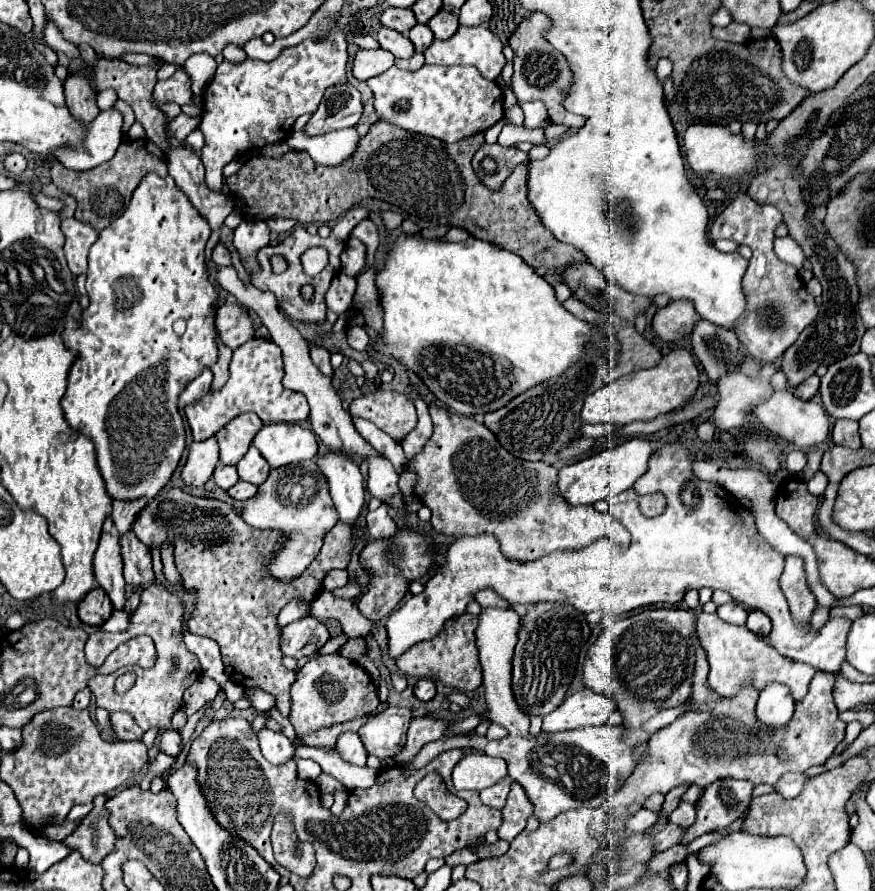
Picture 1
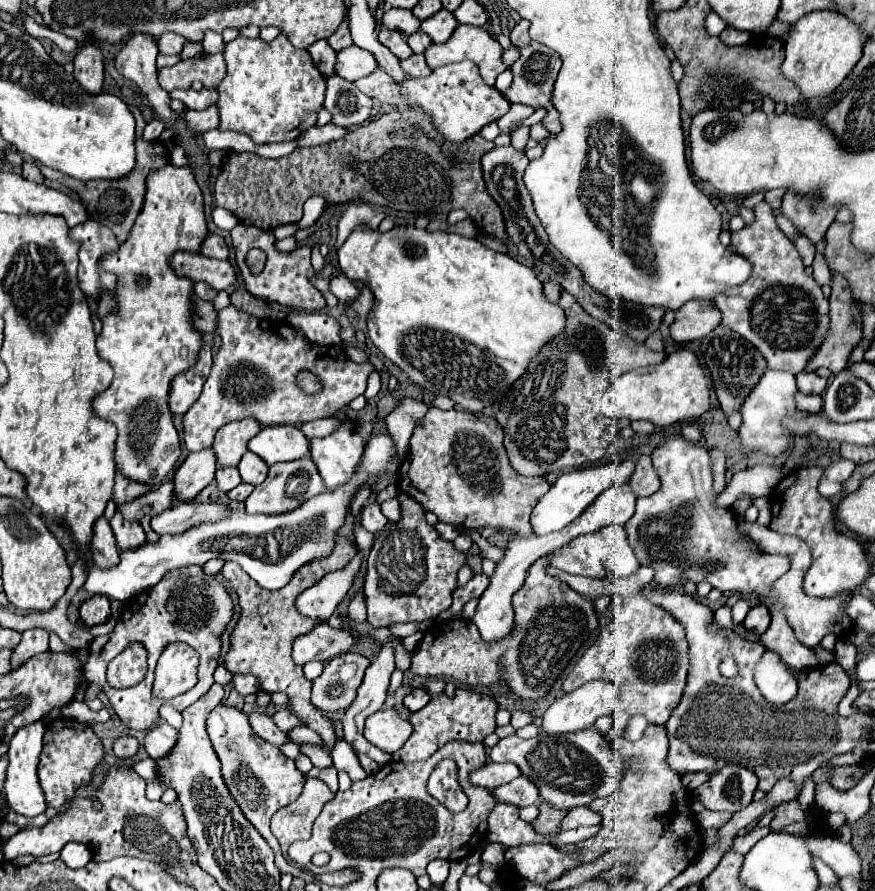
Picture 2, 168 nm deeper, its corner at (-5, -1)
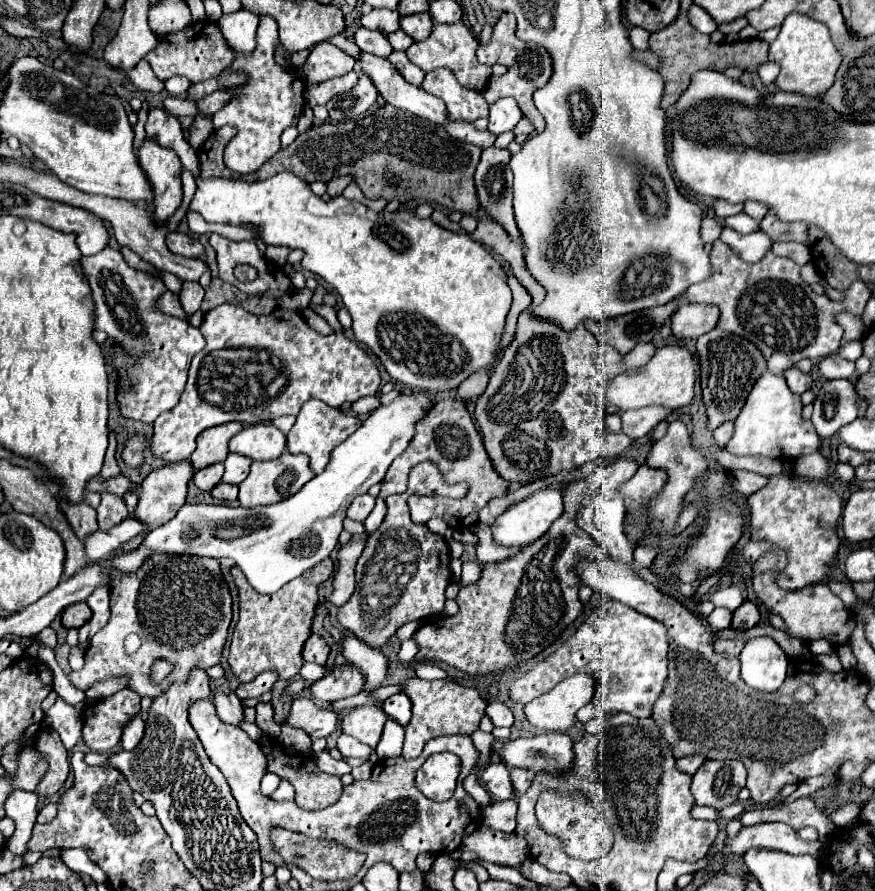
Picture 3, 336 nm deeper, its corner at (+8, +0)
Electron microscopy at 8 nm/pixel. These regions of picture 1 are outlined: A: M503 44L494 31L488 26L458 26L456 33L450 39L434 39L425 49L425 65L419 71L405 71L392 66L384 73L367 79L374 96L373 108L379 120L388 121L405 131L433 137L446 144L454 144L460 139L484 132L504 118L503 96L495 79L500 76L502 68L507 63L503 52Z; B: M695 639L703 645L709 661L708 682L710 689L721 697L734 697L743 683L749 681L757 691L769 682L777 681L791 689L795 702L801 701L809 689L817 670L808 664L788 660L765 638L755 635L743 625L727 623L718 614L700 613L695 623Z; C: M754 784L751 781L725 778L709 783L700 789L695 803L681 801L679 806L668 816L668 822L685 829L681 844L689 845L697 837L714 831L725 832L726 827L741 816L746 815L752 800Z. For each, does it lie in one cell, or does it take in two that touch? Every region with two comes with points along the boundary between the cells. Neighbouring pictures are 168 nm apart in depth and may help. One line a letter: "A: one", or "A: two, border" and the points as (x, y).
A: two, border (425, 64), (471, 64), (482, 76), (494, 81)
B: one
C: two, border (695, 803), (695, 821), (685, 829)

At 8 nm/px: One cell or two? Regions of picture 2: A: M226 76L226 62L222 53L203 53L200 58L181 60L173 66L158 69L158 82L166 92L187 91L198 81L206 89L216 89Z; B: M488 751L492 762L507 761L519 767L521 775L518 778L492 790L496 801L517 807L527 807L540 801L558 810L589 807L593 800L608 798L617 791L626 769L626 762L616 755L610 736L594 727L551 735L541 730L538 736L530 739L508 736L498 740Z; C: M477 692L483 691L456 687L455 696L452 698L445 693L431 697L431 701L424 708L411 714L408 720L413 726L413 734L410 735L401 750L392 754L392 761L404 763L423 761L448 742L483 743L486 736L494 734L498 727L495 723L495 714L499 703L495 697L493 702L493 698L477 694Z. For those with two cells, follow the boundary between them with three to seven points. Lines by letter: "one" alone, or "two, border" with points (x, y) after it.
A: one
B: two, border (521, 775), (525, 775), (532, 781), (538, 790), (540, 800)
C: one

